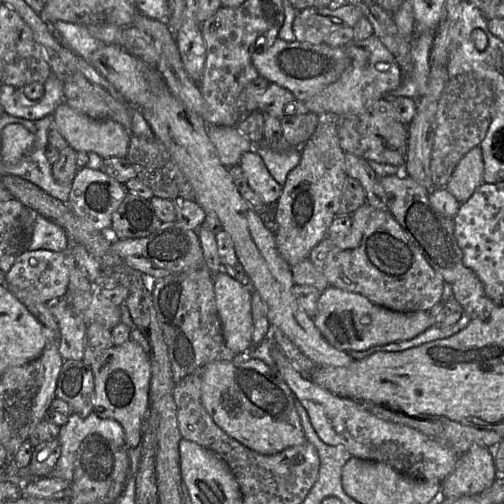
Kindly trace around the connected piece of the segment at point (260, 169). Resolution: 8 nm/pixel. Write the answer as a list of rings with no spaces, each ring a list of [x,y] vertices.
[[[254,149],[243,153],[239,165],[251,189],[267,205],[275,206],[276,211],[276,203],[282,195],[283,187],[272,177],[259,154]]]

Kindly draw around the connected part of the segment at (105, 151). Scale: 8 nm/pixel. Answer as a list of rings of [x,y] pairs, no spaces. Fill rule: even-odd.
[[[61,103],[52,114],[52,123],[76,152],[95,152],[103,159],[127,155],[132,134],[111,118],[93,119]]]

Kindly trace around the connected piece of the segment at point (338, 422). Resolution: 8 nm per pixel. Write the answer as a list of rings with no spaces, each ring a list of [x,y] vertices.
[[[274,342],[271,357],[282,379],[306,409],[316,434],[327,445],[342,445],[352,457],[383,462],[415,479],[443,481],[453,471],[459,457],[457,453],[413,428],[372,415],[360,402],[338,397],[311,380],[304,379]]]

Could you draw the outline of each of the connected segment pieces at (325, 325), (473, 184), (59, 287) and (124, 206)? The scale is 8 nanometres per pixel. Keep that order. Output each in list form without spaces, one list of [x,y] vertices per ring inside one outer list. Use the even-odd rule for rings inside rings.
[[[332,286],[321,294],[317,313],[312,319],[327,342],[340,351],[363,351],[373,346],[410,340],[434,323],[429,311],[393,311],[371,302],[361,294]]]
[[[476,146],[469,150],[455,167],[446,189],[458,202],[466,202],[482,184],[484,162],[482,149]]]
[[[71,247],[61,252],[22,250],[16,256],[11,269],[5,274],[5,285],[27,291],[38,302],[53,303],[66,294],[69,285],[69,273],[75,266]]]
[[[129,192],[112,214],[111,228],[104,236],[107,239],[143,238],[161,223],[148,199]]]

